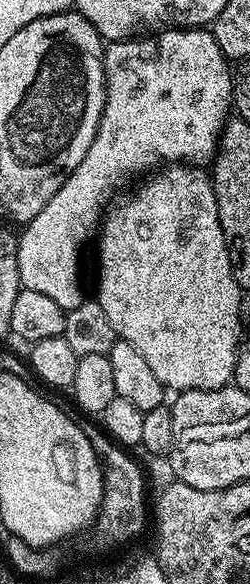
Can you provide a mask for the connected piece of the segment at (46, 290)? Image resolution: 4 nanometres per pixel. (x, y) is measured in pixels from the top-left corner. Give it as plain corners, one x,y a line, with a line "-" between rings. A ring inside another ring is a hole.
208,27
166,28
156,34
142,34
132,40
115,40
104,45
103,55
105,57
105,105
103,106
103,114
99,118
99,130
95,134
95,142
91,142
91,150
87,150
87,154
83,154
83,162
79,162
79,166
75,171
65,179
63,186
59,186
59,190
55,190
51,202
47,202
47,206
43,206
43,210
39,210
39,214
35,214
35,218
28,220
22,227
25,229
19,232
17,236
17,257
19,258
21,287
39,290
39,294
47,294
47,298
53,299
58,306
66,310
79,306
87,299
85,288
81,285
81,251
84,250
85,243
89,239
89,243
94,239
103,219
103,213
110,207
114,197
118,195
116,192
132,176
137,176
140,172
149,174
162,166
180,164
182,162
190,166
201,166
204,165
204,160
205,163
212,161
213,153
217,150
217,140
225,129
225,121
230,119
231,105
233,103
234,69
231,67
230,61
226,59
223,50
219,48
216,38
213,37
213,33

